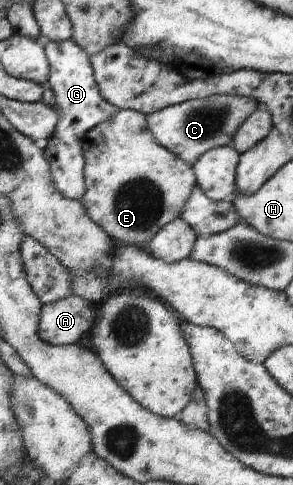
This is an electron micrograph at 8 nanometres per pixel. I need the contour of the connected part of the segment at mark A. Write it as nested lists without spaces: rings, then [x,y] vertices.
[[[68,296],[51,304],[43,304],[39,319],[39,336],[53,346],[76,343],[84,333],[90,332],[96,319],[97,306],[80,296]]]

